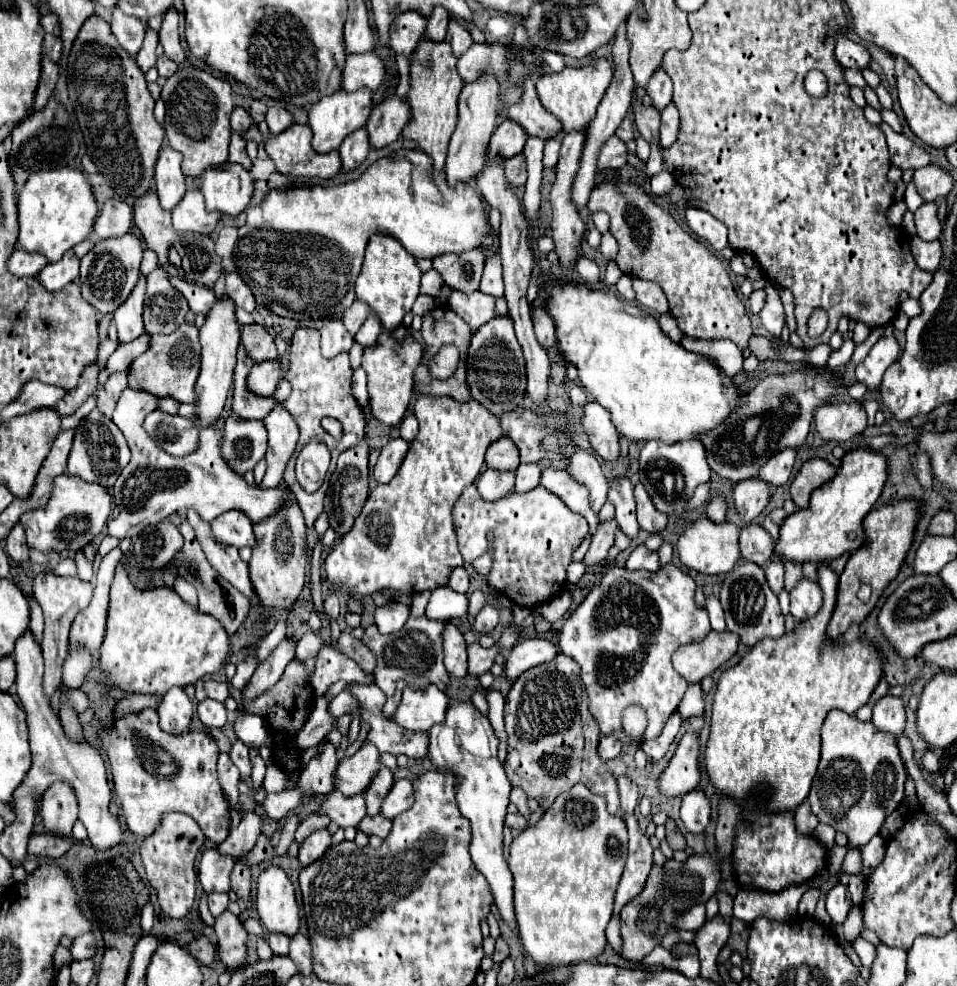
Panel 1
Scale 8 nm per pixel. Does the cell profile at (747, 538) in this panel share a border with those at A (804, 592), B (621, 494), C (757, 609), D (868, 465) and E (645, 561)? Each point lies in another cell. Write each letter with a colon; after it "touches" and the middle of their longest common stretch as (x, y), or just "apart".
A: apart
B: apart
C: touches (753, 562)
D: touches (773, 548)
E: apart

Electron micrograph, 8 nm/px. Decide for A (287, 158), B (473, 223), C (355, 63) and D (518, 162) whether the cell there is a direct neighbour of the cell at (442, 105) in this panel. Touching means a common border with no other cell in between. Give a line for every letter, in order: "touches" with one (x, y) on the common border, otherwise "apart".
A: apart
B: touches (431, 160)
C: apart
D: apart

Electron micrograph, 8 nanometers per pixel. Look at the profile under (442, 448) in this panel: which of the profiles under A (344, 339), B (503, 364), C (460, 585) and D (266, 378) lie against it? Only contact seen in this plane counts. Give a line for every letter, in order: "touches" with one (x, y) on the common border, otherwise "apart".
A: apart
B: touches (484, 407)
C: touches (452, 571)
D: apart

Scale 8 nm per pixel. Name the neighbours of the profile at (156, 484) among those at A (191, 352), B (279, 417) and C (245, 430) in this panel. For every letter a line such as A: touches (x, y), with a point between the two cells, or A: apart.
A: touches (145, 391)
B: touches (267, 488)
C: touches (223, 456)

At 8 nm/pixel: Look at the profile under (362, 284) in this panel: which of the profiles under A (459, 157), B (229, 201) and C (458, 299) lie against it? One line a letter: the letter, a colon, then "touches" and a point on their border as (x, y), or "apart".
A: apart
B: apart
C: apart

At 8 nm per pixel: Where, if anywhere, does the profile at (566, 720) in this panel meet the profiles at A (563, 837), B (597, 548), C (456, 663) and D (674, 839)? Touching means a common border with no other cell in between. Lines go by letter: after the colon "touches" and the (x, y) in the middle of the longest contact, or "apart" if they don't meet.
A: touches (591, 791)
B: apart
C: apart
D: apart

